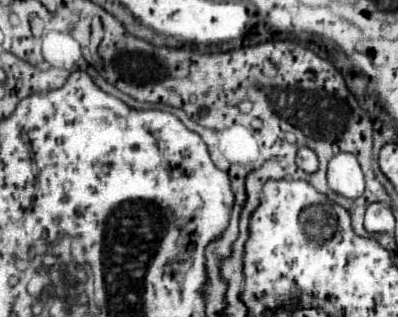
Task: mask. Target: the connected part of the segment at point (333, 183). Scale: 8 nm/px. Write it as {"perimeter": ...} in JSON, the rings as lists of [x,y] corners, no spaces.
{"perimeter":[[[340,153],[328,163],[328,187],[348,199],[358,199],[364,193],[364,175],[354,155]]]}

